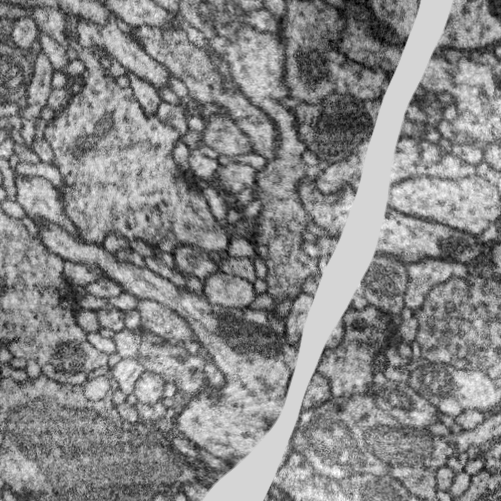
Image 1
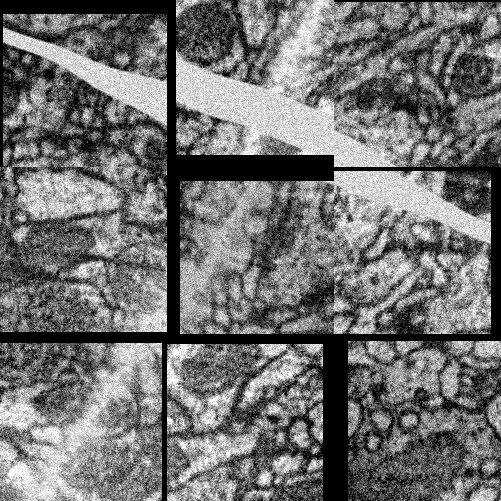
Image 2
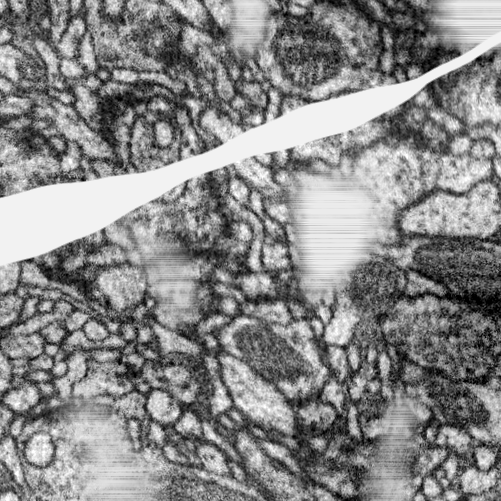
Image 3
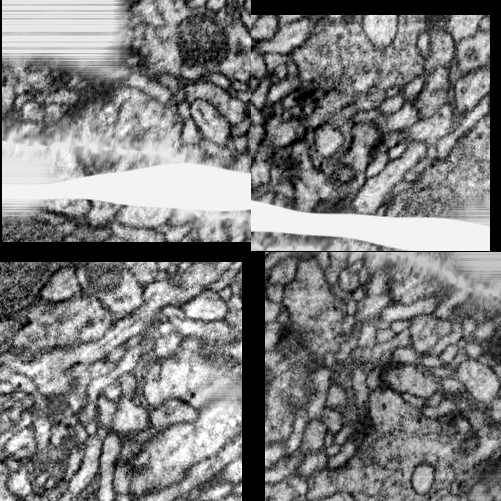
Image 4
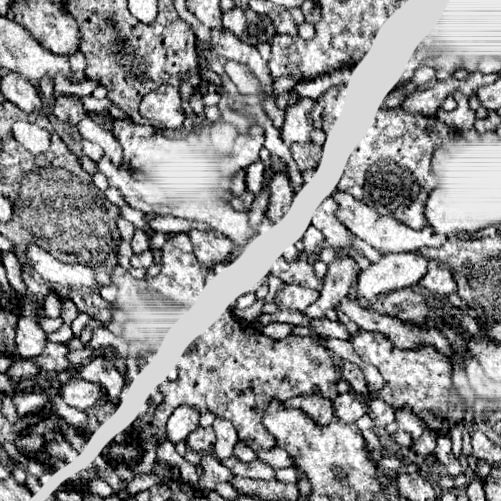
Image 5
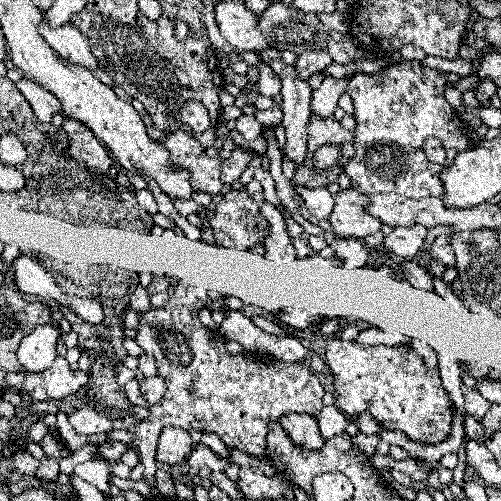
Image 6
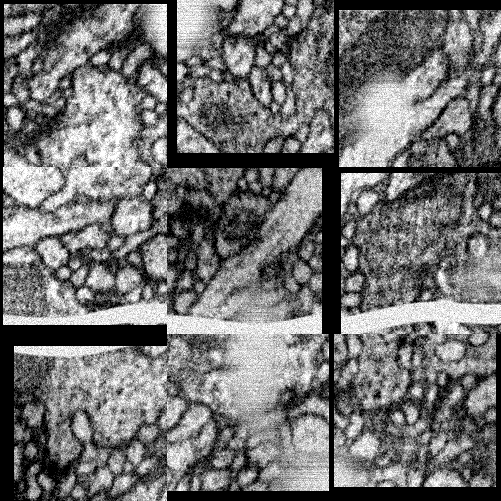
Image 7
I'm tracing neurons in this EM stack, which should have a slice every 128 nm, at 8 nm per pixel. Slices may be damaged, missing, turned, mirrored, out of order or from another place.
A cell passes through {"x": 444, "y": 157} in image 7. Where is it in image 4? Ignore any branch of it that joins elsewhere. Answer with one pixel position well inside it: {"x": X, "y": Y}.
{"x": 435, "y": 92}

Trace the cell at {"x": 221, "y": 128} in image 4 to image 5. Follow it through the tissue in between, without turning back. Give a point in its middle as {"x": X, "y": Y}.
{"x": 297, "y": 130}

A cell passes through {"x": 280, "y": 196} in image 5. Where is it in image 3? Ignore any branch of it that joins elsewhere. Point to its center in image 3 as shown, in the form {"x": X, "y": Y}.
{"x": 276, "y": 257}

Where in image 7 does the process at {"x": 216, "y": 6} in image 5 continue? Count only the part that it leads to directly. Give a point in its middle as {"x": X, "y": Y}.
{"x": 256, "y": 10}

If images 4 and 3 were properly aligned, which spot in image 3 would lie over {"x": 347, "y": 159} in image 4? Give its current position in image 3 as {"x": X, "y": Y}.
{"x": 147, "y": 141}

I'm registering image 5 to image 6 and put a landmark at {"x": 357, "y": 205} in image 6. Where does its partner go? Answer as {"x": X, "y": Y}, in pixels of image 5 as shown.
{"x": 359, "y": 230}

